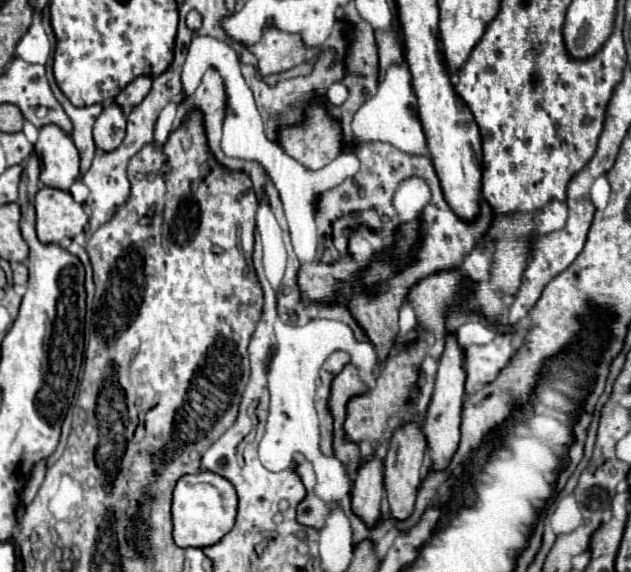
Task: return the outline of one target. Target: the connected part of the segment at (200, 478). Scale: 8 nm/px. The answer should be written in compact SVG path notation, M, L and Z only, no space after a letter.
M198 472L198 474L186 474L178 480L174 488L174 500L172 500L172 522L174 522L174 542L180 548L204 548L216 544L236 520L236 490L234 486L214 474L214 472Z

